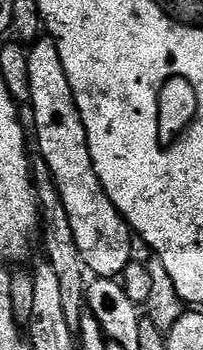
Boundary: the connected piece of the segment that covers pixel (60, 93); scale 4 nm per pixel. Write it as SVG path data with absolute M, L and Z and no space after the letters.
M45 36L42 42L29 46L27 53L30 70L30 103L33 108L33 126L37 129L37 146L39 157L47 164L53 182L57 185L59 196L63 200L63 208L67 208L67 220L71 220L71 232L75 232L75 244L79 248L79 256L90 275L99 278L116 279L124 275L131 256L131 242L135 235L125 217L118 212L115 204L107 196L103 184L93 167L91 152L87 148L87 132L81 119L79 108L75 104L75 96L71 92L71 84L67 80L67 72L63 72L63 60L59 60L57 45L53 39Z

